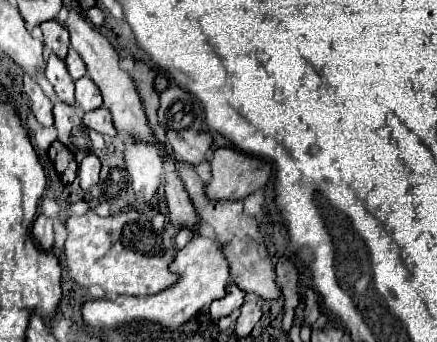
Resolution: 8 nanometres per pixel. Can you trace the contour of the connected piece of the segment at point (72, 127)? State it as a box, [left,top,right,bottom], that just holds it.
[54,102,104,162]

